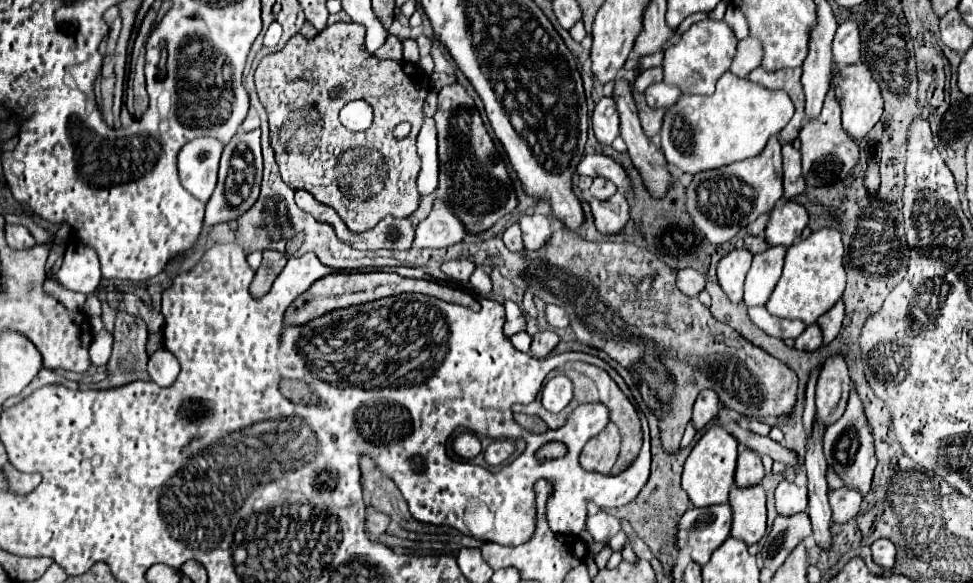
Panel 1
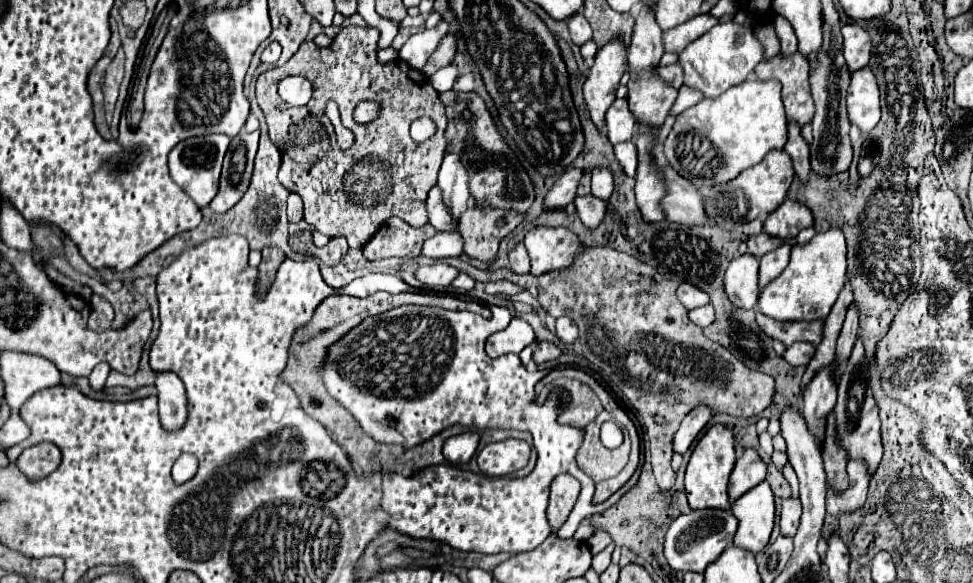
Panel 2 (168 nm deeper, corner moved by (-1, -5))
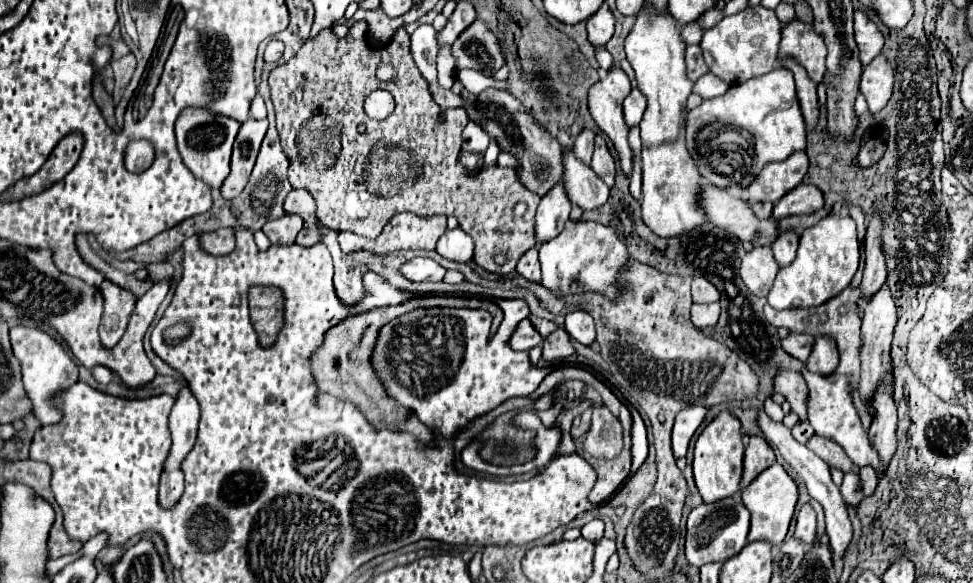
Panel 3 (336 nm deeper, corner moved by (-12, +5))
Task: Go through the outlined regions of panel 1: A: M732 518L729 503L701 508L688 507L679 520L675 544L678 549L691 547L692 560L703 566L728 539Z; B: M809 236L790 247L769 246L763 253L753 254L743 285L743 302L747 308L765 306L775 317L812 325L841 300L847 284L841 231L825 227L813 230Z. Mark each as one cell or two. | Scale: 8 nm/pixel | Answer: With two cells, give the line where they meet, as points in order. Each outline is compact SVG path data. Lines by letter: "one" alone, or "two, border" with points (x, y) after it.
A: one
B: two, border (787, 247), (779, 278), (765, 306)

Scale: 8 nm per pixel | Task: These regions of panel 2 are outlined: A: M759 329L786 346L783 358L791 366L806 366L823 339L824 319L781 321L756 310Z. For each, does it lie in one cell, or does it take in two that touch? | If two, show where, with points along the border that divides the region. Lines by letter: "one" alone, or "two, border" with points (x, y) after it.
A: two, border (786, 346), (795, 341), (808, 341), (815, 347)

